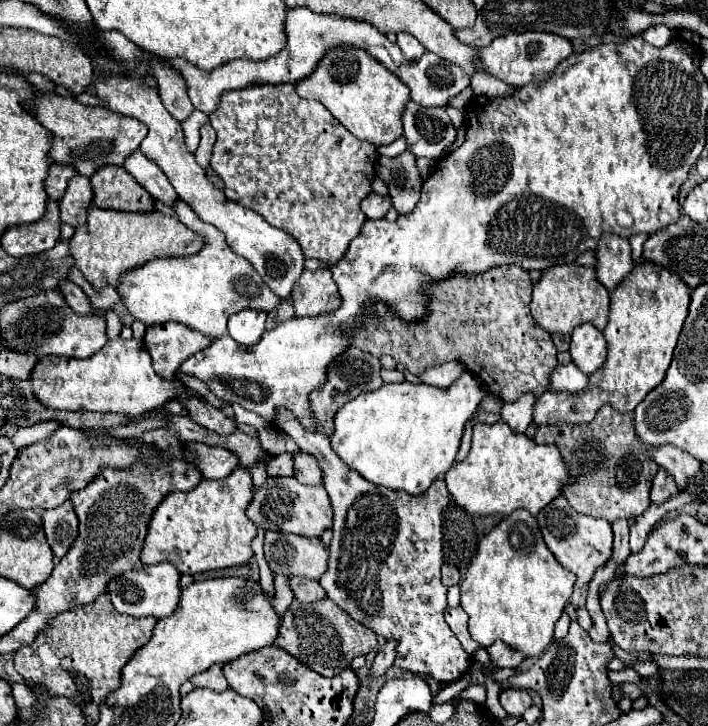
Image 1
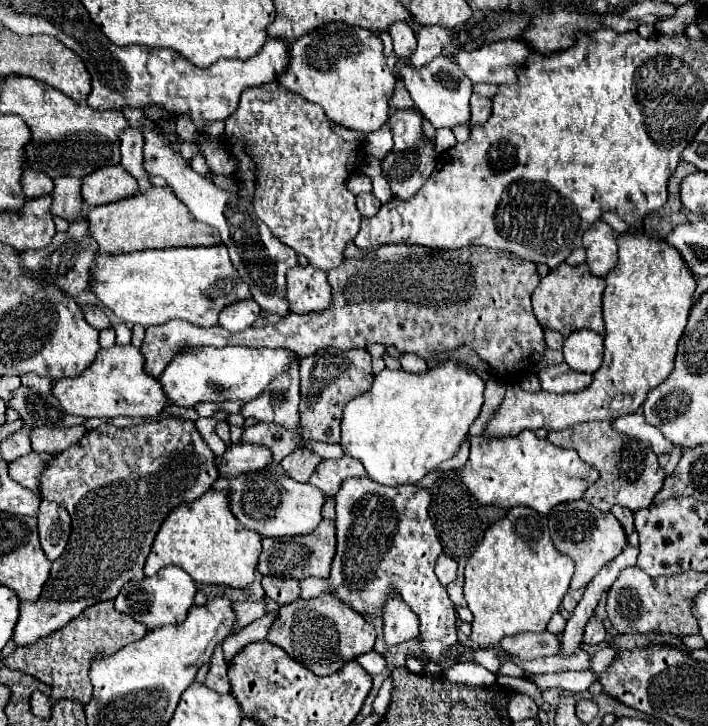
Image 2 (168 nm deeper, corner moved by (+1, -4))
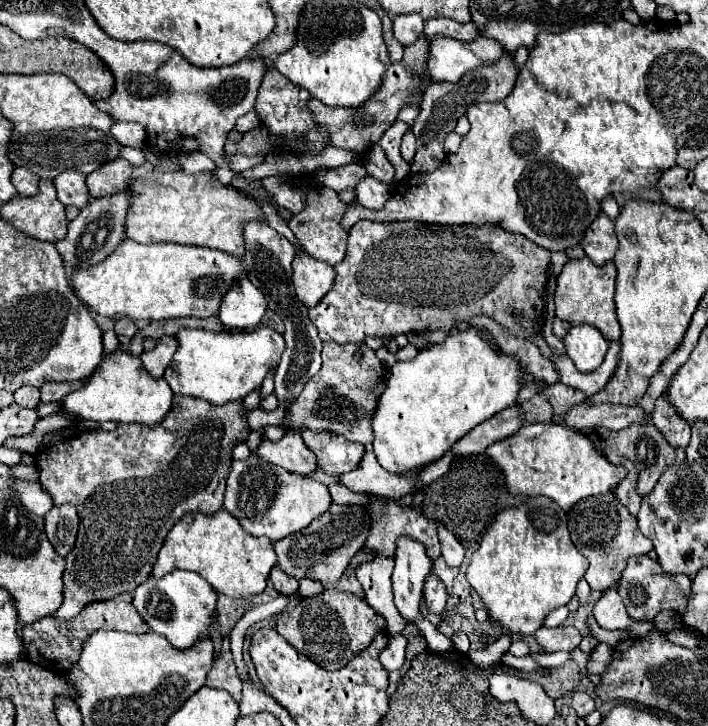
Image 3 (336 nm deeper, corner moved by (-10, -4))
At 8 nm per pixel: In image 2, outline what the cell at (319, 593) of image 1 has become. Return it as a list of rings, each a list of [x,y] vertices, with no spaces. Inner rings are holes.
[[[264,576],[262,578],[262,588],[264,588],[264,592],[266,592],[266,596],[270,598],[270,600],[274,600],[274,602],[278,602],[280,606],[284,606],[284,604],[288,604],[288,602],[292,602],[292,600],[296,600],[298,598],[298,580],[294,580],[294,578],[288,578],[288,580],[284,580],[284,578],[276,578],[276,576]]]

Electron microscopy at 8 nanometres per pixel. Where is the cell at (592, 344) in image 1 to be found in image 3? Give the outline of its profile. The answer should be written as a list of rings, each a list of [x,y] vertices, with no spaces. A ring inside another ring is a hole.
[[[581,324],[569,328],[565,336],[565,348],[567,356],[573,360],[579,372],[593,372],[601,366],[609,350],[609,342],[597,328]]]

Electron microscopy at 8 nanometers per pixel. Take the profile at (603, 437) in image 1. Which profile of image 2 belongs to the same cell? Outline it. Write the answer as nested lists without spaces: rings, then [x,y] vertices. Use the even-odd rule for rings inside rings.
[[[606,420],[584,422],[584,424],[570,426],[566,430],[550,430],[548,440],[554,442],[556,446],[574,448],[584,462],[598,468],[600,480],[588,488],[584,498],[588,498],[590,504],[600,510],[610,510],[614,504],[626,506],[632,512],[640,510],[640,508],[648,508],[648,504],[652,504],[654,496],[662,490],[666,472],[664,472],[664,468],[660,468],[658,458],[652,452],[652,448],[648,448],[644,442],[640,442],[628,434],[616,432],[610,426],[610,422],[606,422]]]

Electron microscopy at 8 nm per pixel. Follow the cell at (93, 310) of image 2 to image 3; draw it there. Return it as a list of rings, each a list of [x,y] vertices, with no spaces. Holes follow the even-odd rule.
[[[117,318],[115,320],[115,332],[117,334],[123,334],[127,338],[133,338],[135,332],[137,332],[137,326],[129,318]]]

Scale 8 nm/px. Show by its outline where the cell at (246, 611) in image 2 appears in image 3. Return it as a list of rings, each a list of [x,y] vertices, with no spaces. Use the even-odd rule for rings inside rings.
[[[229,634],[223,638],[221,656],[213,662],[213,668],[207,674],[207,686],[227,690],[237,702],[241,698],[241,680],[237,676],[237,668],[235,668],[235,662],[233,662],[233,656],[231,656]]]

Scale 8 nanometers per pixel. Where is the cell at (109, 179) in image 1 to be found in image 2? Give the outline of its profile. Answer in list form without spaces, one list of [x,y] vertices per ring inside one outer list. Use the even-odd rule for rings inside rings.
[[[120,164],[104,166],[82,180],[82,198],[88,206],[100,206],[116,202],[120,198],[138,192],[138,184],[132,174],[128,174]]]

